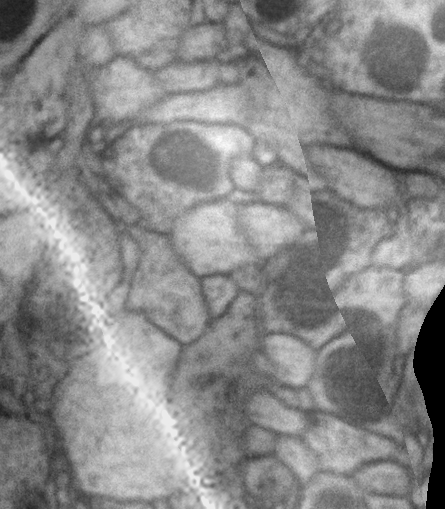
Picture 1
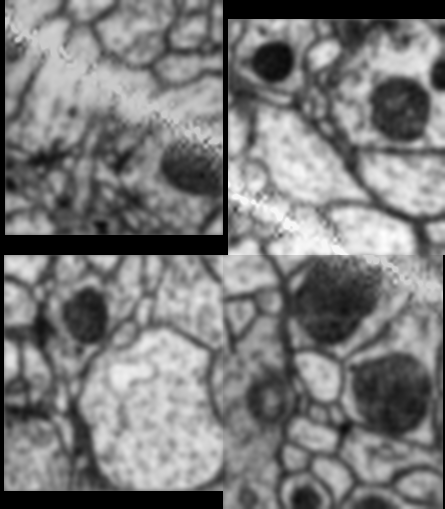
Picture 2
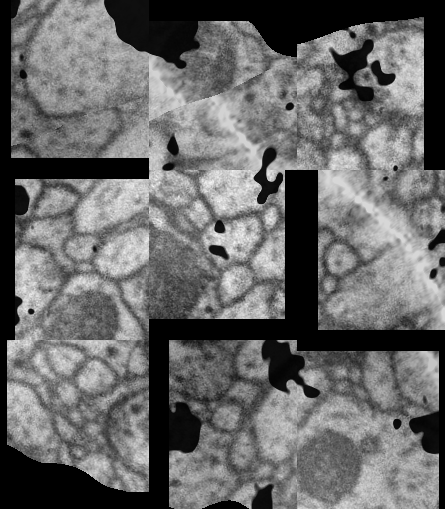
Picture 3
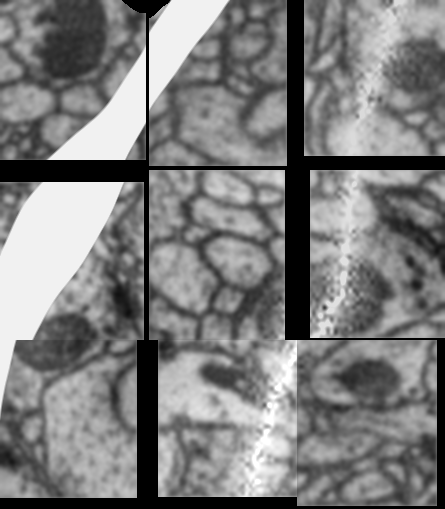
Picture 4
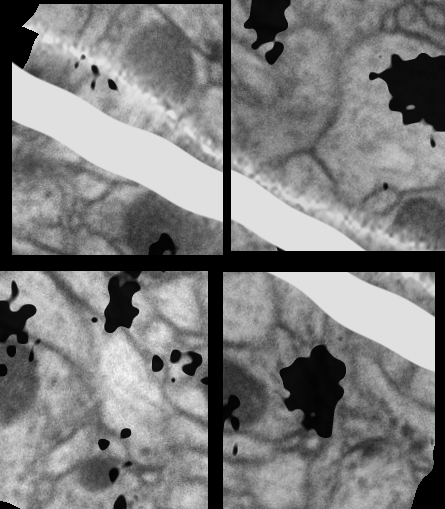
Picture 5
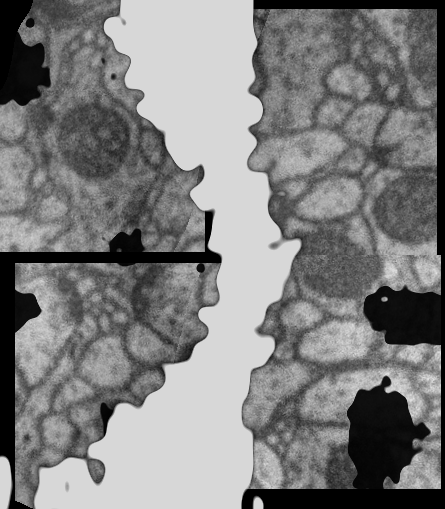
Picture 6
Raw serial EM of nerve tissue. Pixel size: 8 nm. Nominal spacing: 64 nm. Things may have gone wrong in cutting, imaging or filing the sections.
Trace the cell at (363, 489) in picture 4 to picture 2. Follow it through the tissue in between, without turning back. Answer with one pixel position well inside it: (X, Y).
(424, 485)

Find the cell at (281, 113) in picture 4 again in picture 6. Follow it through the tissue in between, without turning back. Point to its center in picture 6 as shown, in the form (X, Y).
(267, 465)

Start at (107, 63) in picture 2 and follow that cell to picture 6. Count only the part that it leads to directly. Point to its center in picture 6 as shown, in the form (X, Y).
(106, 363)

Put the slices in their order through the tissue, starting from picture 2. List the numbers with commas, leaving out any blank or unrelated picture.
2, 1, 5, 6, 3, 4

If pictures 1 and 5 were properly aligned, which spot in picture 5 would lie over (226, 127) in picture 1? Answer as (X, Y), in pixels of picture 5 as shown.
(182, 408)

